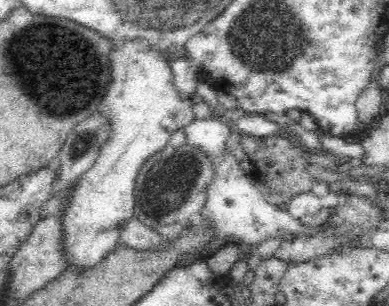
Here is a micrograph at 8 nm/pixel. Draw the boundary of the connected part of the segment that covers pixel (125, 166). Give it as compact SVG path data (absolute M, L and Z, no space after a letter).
M137 41L119 43L111 60L113 60L111 64L113 80L109 84L105 98L99 104L99 109L107 111L114 126L114 134L111 141L103 146L95 164L81 176L83 180L79 177L79 186L76 188L74 198L69 200L69 206L65 208L63 225L65 225L65 251L69 253L69 265L94 265L108 250L119 243L118 224L134 214L134 184L141 163L156 150L167 145L173 132L183 129L195 118L193 100L182 96L174 87L169 58L159 55L151 49L151 46Z

